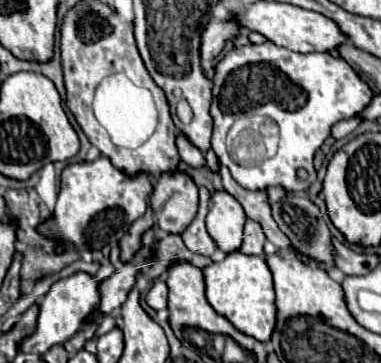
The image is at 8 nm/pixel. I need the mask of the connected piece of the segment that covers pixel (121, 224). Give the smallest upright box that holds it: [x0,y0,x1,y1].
[43,156,151,250]

